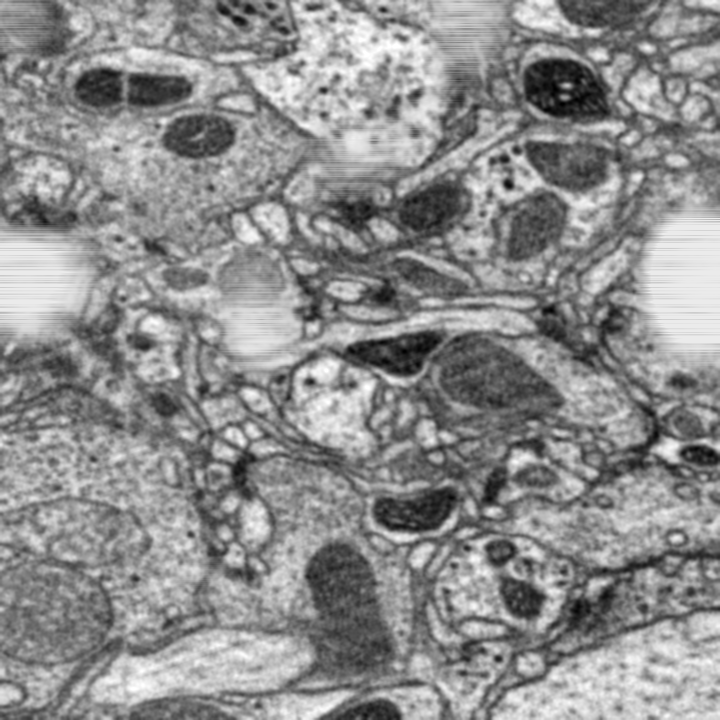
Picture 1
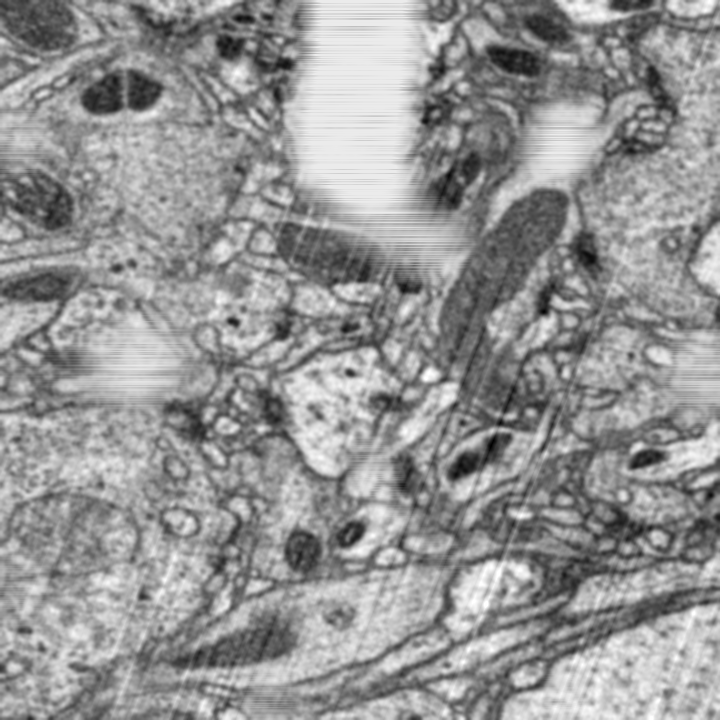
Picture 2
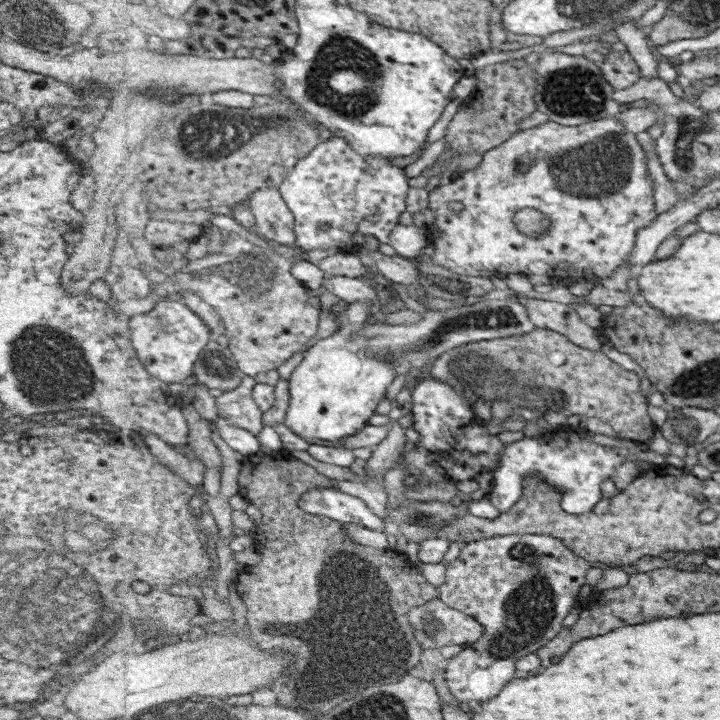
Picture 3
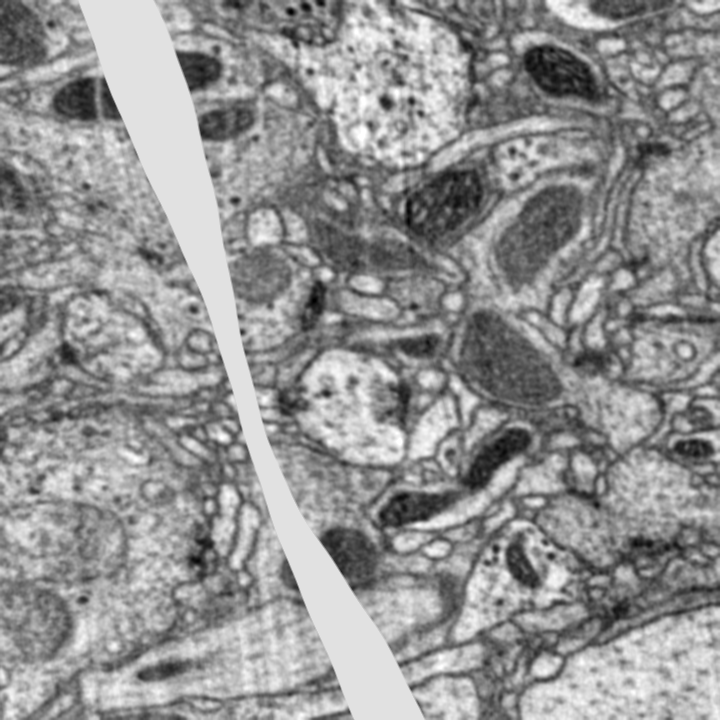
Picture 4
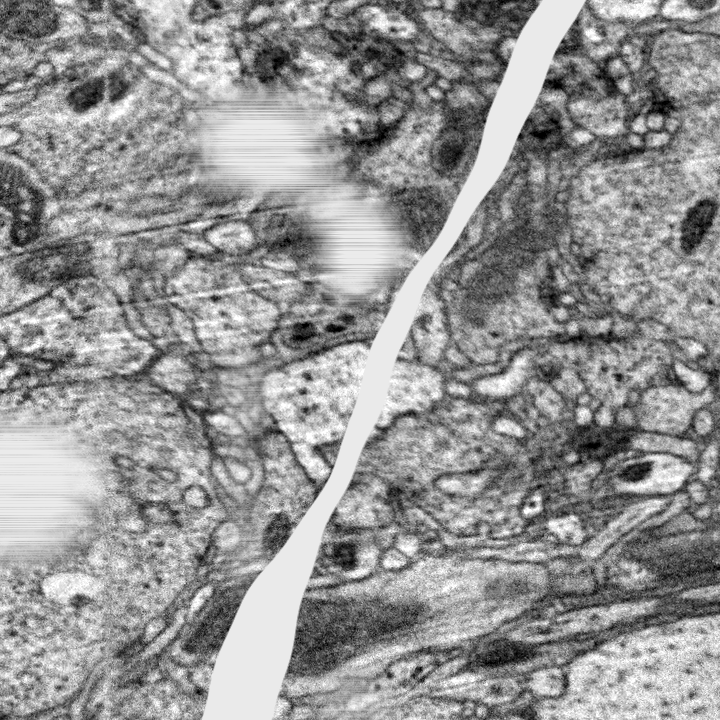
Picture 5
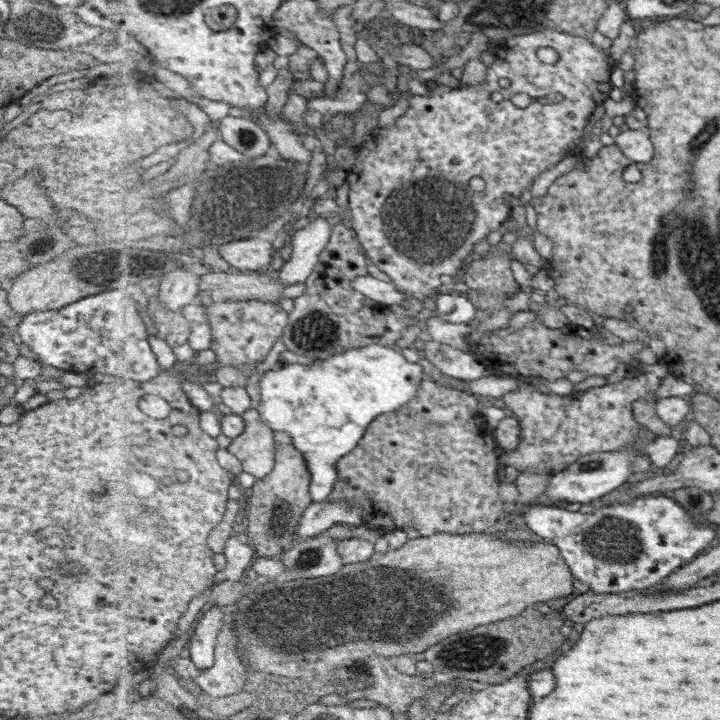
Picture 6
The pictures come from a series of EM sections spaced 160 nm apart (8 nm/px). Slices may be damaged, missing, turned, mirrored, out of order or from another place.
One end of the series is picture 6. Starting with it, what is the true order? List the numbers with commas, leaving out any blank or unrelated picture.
6, 5, 2, 4, 1, 3

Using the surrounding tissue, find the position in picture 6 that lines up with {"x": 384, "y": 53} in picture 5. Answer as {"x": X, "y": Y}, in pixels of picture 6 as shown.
{"x": 406, "y": 63}

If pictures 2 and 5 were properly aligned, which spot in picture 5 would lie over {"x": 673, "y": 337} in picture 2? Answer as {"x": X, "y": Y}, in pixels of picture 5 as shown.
{"x": 693, "y": 346}

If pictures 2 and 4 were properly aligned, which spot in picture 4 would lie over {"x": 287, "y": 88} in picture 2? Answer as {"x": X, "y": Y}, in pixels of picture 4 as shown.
{"x": 327, "y": 73}

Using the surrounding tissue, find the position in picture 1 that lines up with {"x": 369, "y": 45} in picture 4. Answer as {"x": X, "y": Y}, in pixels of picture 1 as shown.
{"x": 335, "y": 58}

